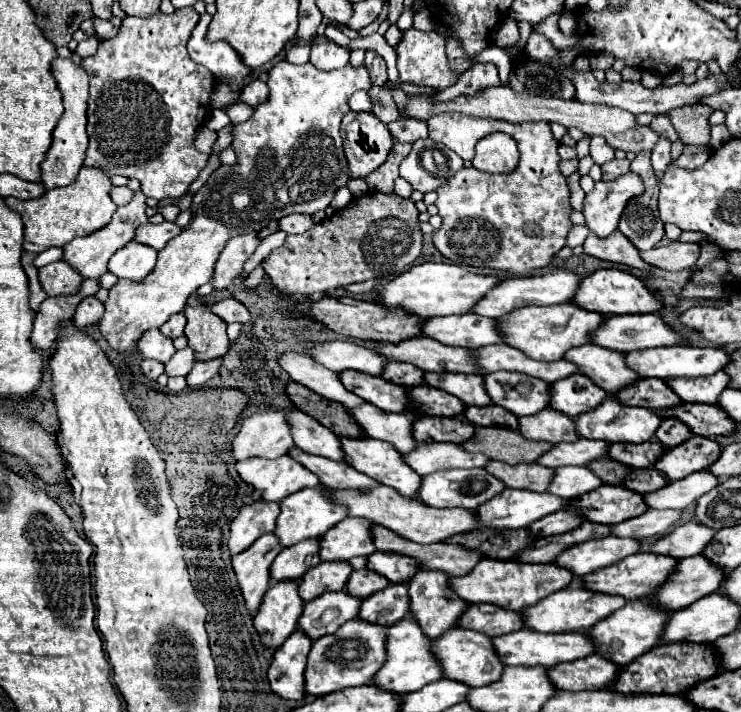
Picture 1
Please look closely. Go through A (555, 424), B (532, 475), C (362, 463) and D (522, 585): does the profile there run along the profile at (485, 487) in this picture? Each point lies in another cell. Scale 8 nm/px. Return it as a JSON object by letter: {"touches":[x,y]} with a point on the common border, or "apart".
{"A":"apart","B":{"touches":[495,476]},"C":{"touches":[419,486]},"D":"apart"}

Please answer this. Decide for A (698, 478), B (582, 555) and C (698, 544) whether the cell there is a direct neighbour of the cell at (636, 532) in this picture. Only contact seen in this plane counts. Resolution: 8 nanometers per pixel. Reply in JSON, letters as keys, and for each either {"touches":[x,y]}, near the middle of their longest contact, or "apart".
{"A":{"touches":[665,509]},"B":{"touches":[625,537]},"C":{"touches":[667,532]}}

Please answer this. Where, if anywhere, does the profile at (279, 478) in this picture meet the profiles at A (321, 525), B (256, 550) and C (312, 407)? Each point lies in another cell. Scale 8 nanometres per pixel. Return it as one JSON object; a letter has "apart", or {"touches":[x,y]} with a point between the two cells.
{"A":{"touches":[299,491]},"B":"apart","C":"apart"}

